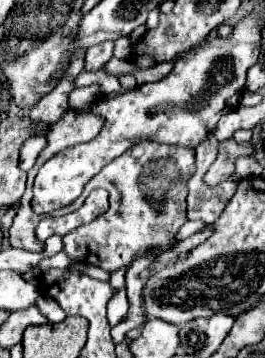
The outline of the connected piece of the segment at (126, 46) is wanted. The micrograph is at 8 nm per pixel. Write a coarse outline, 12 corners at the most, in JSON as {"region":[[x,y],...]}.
{"region":[[130,36],[114,42],[113,56],[127,59],[132,52]]}

